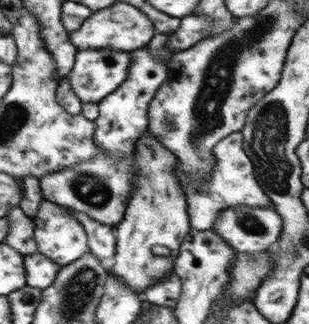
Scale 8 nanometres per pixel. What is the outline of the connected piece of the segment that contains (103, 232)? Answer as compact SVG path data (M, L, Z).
M71 208L64 209L71 213L86 230L87 242L92 252L99 261L105 258L113 258L116 253L116 233L115 227L101 224L92 218L89 218L82 212L77 212Z

